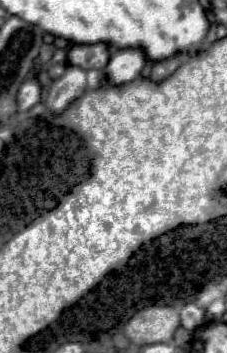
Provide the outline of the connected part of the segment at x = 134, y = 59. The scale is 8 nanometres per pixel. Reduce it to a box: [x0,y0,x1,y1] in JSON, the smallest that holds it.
[104,48,146,84]

